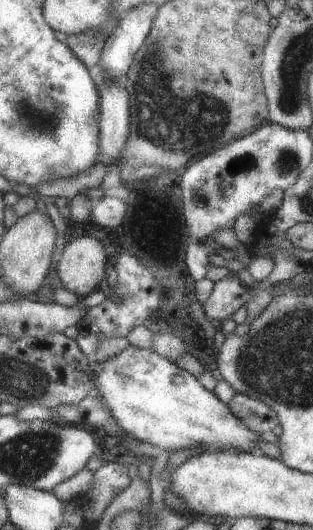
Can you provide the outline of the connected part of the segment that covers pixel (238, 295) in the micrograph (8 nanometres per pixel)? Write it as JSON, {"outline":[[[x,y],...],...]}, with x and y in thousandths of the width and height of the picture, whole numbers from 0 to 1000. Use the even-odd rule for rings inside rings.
{"outline":[[[735,517],[693,528],[681,536],[668,560],[642,570],[661,606],[712,608],[732,600],[764,579],[796,568],[789,560],[796,549],[786,543]]]}

